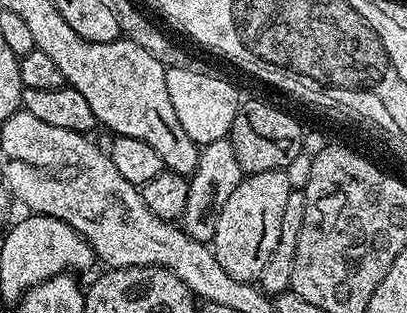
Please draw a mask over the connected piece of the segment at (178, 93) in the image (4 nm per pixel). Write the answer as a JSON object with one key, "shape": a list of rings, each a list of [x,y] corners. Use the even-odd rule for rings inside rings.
{"shape":[[[193,67],[167,68],[166,82],[168,99],[172,99],[172,108],[176,110],[176,119],[180,119],[180,127],[188,131],[190,138],[199,147],[229,138],[240,104],[238,89],[232,82],[225,81],[214,73],[201,73]]]}

